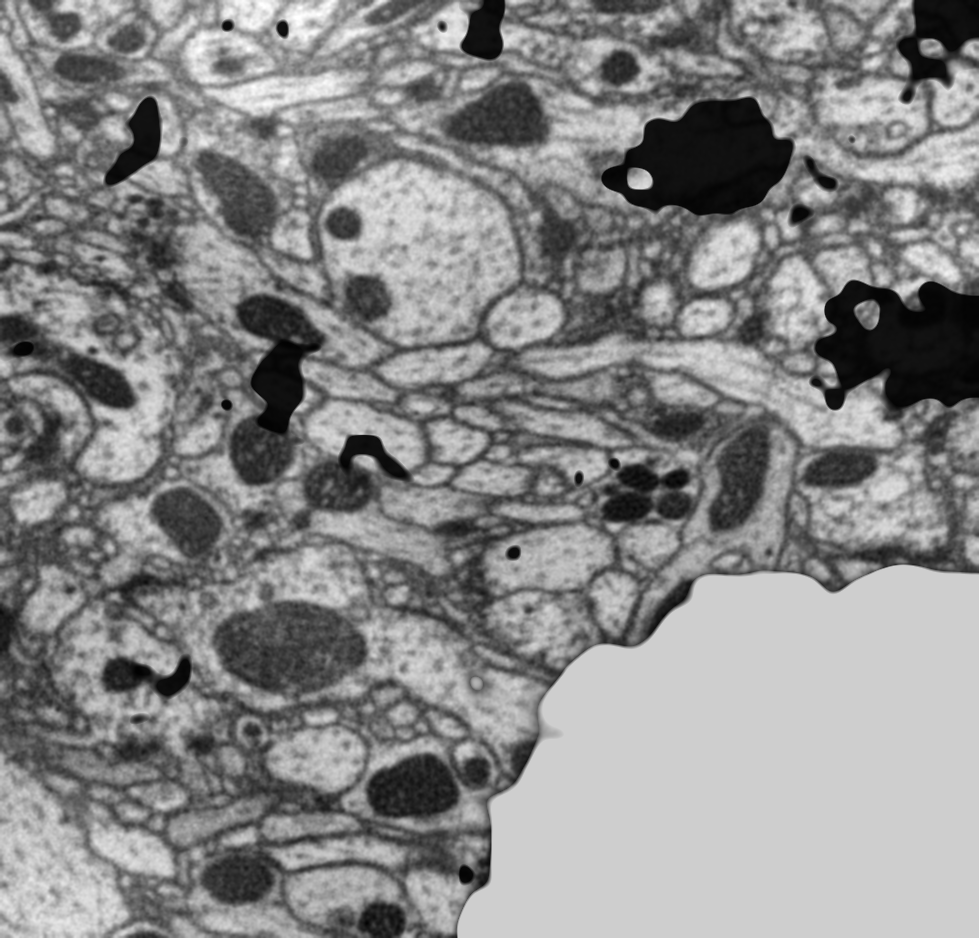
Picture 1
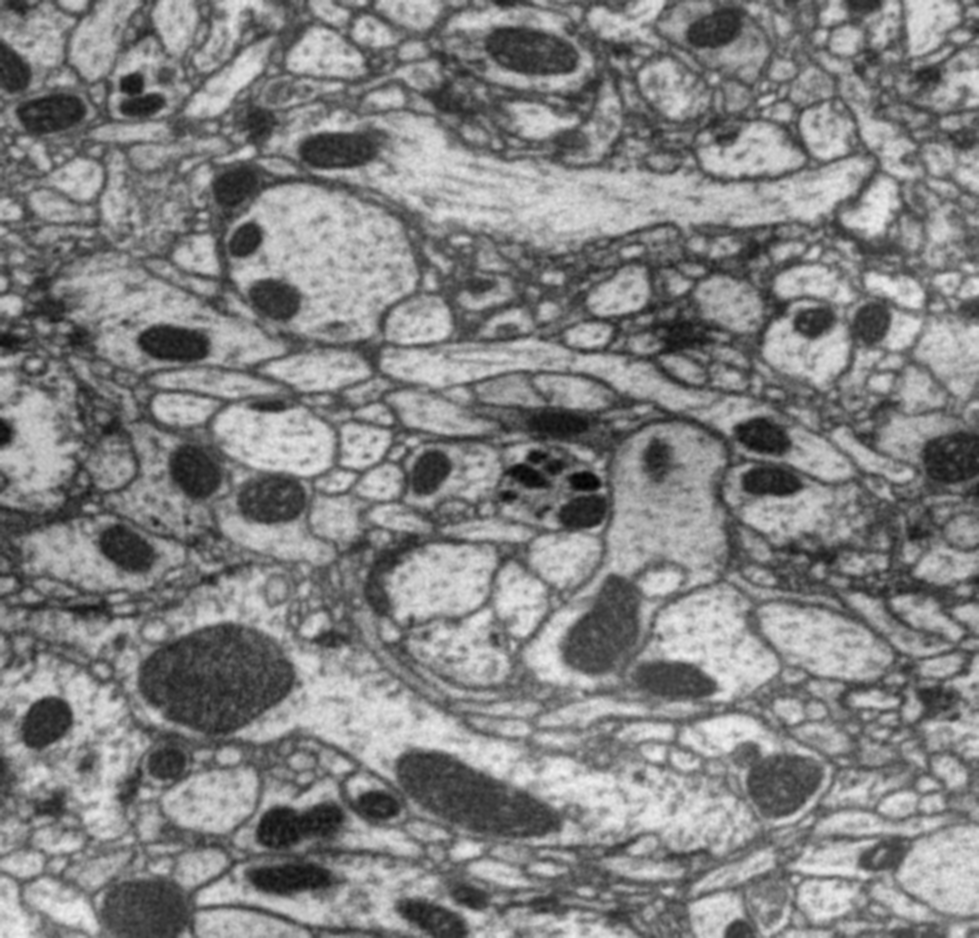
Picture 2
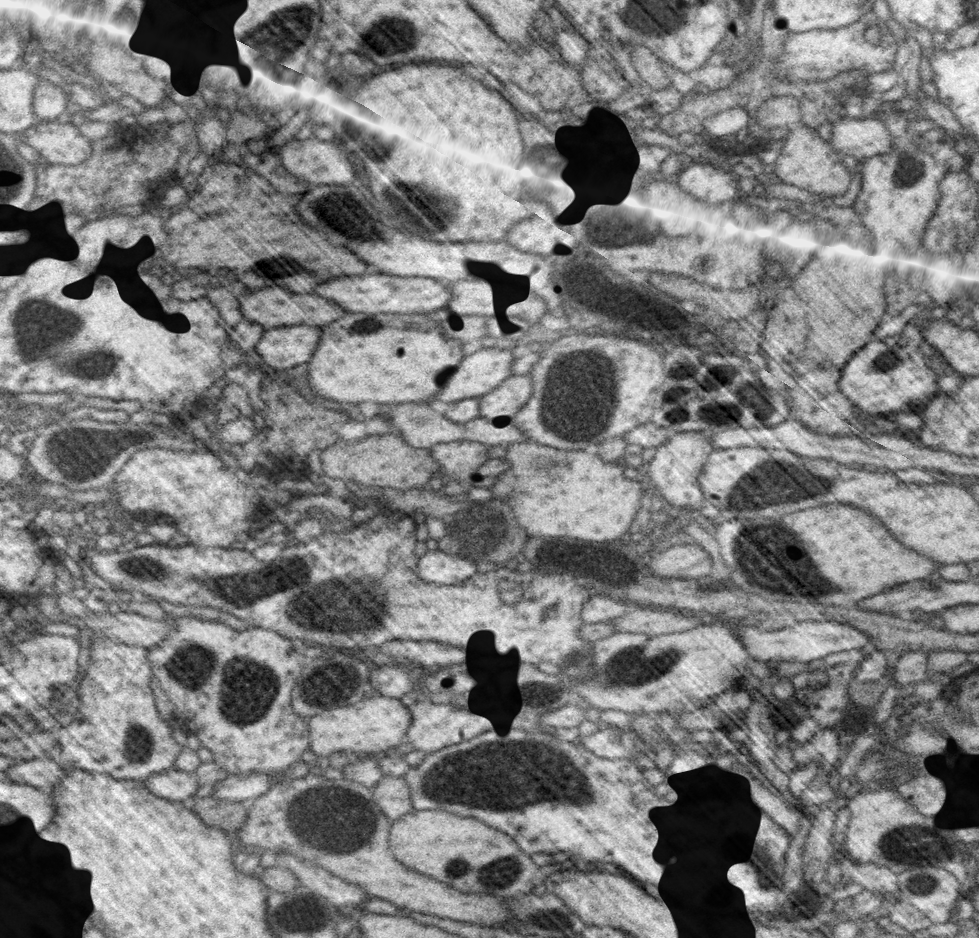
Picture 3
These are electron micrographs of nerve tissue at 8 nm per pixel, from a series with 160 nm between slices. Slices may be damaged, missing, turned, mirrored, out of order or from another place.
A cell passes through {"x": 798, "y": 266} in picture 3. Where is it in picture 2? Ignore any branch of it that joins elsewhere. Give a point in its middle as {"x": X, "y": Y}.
{"x": 723, "y": 377}

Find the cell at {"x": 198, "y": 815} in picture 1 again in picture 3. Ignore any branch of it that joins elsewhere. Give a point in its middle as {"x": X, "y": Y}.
{"x": 215, "y": 812}

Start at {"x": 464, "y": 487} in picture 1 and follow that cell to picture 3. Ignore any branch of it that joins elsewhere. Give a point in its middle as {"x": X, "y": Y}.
{"x": 502, "y": 405}

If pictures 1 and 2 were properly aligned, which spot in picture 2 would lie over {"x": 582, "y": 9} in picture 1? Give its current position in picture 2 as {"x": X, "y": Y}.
{"x": 478, "y": 57}

